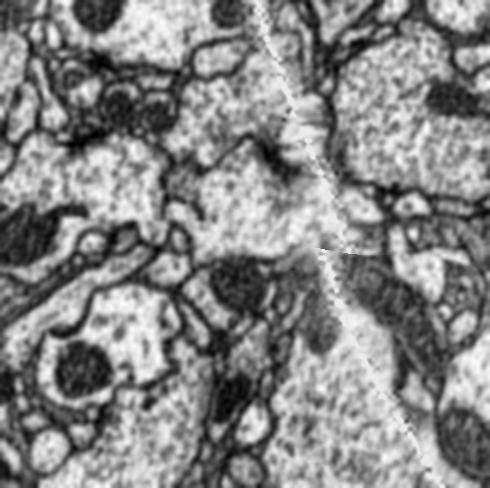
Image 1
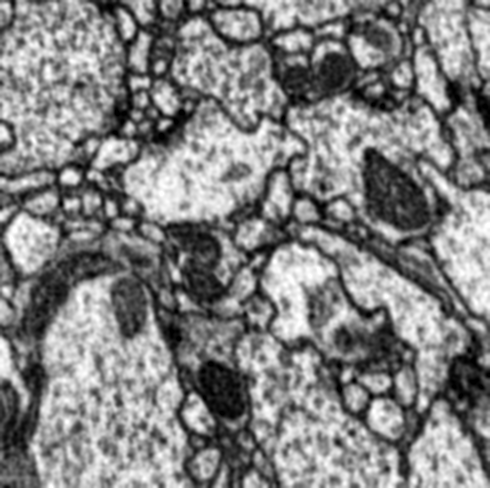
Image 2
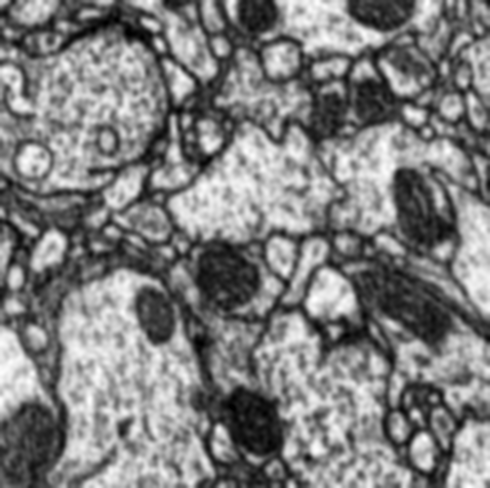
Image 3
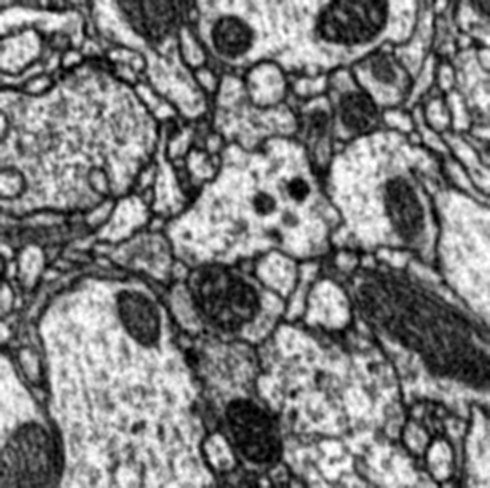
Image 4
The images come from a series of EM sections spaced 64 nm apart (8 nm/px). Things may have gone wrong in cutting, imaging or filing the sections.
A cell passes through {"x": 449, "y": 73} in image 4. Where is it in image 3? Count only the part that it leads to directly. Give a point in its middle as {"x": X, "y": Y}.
{"x": 463, "y": 77}

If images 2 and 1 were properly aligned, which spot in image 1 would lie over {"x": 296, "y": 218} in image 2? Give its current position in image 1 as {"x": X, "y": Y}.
{"x": 132, "y": 250}

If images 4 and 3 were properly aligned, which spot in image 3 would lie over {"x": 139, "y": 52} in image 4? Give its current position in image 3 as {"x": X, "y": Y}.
{"x": 160, "y": 20}

